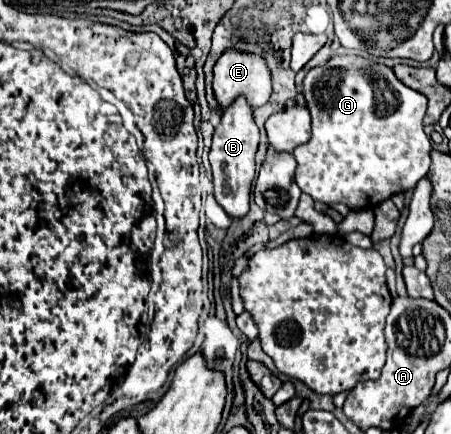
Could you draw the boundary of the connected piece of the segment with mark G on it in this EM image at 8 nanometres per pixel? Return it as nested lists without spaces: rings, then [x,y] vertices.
[[[335,55],[323,65],[309,69],[303,79],[303,97],[313,123],[307,145],[293,151],[293,157],[297,159],[295,181],[313,201],[327,205],[343,203],[353,211],[375,209],[395,193],[413,189],[417,181],[427,175],[431,165],[431,143],[423,131],[427,97],[403,85],[391,67],[359,55]]]

